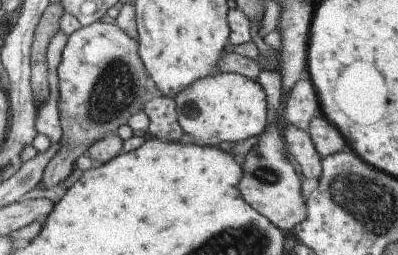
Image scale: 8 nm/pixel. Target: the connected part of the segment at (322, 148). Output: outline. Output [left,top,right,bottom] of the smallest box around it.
[309,114,349,158]

